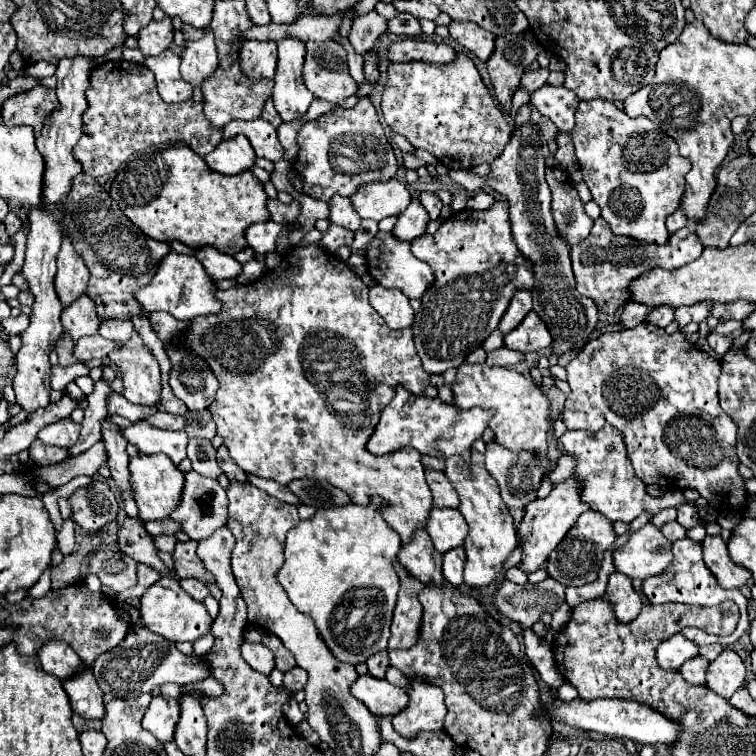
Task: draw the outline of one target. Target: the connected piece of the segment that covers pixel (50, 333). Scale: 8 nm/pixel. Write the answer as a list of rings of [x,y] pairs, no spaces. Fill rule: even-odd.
[[[76,57],[76,59],[60,59],[58,63],[58,71],[56,71],[56,79],[58,79],[58,85],[56,85],[56,95],[58,95],[58,101],[60,101],[60,107],[44,121],[44,127],[42,127],[42,133],[40,137],[36,139],[36,147],[40,151],[40,155],[44,157],[44,207],[36,207],[36,211],[30,211],[30,233],[28,233],[28,243],[26,243],[26,263],[22,267],[24,271],[24,277],[30,285],[30,291],[34,293],[36,301],[32,305],[32,313],[30,313],[30,327],[20,335],[22,337],[22,347],[16,355],[16,367],[18,367],[18,373],[14,377],[14,393],[16,393],[16,403],[26,411],[26,413],[32,413],[40,407],[46,407],[50,403],[50,361],[48,361],[48,355],[50,351],[54,349],[54,343],[58,341],[60,333],[64,331],[62,323],[60,323],[60,313],[62,313],[62,303],[56,295],[56,289],[54,289],[54,275],[56,275],[56,255],[60,251],[60,243],[62,243],[62,231],[60,231],[60,219],[64,219],[64,199],[68,197],[68,191],[72,189],[72,179],[76,175],[82,173],[82,167],[80,167],[80,161],[74,159],[74,145],[78,143],[80,135],[82,135],[82,113],[86,111],[86,95],[84,91],[88,89],[88,77],[90,77],[90,71],[92,71],[92,59],[84,59],[84,57]]]

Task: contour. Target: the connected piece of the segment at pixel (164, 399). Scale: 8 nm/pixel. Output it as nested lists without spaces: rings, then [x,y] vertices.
[[[162,383],[162,397],[158,401],[158,411],[168,411],[168,413],[174,413],[174,415],[184,415],[188,409],[184,407],[184,403],[180,403],[172,395],[170,385],[168,383]]]

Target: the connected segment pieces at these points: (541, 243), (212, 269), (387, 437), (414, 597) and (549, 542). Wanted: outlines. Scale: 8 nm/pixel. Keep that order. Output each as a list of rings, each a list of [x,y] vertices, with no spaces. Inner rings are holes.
[[[532,123],[516,127],[510,143],[504,147],[502,155],[490,165],[490,173],[486,177],[478,177],[470,169],[448,171],[448,177],[470,193],[478,191],[480,187],[492,187],[506,197],[512,239],[524,259],[532,263],[532,273],[536,275],[536,287],[532,287],[534,311],[536,315],[540,315],[552,335],[552,355],[560,357],[568,351],[582,349],[596,327],[598,309],[592,299],[576,291],[574,273],[570,267],[570,247],[560,239],[550,213],[550,189],[544,181],[544,155],[538,127]]]
[[[198,247],[194,255],[212,279],[234,279],[242,269],[242,265],[232,255],[220,253],[214,247]]]
[[[396,387],[396,395],[392,403],[384,407],[384,413],[380,415],[380,421],[374,427],[374,433],[368,439],[366,449],[372,455],[384,455],[384,453],[392,453],[410,445],[422,455],[430,455],[438,459],[462,455],[462,459],[466,461],[470,455],[470,445],[478,437],[482,437],[482,431],[488,427],[488,421],[492,415],[494,411],[486,411],[486,409],[462,411],[454,405],[442,403],[438,397],[436,399],[428,399],[424,395],[414,397],[404,387]]]
[[[396,563],[396,573],[400,577],[400,591],[394,609],[388,649],[410,649],[416,643],[422,623],[422,605],[418,601],[418,593],[424,585],[414,575],[410,575],[400,563]]]
[[[566,479],[564,483],[558,483],[552,487],[550,495],[544,499],[534,499],[528,503],[524,509],[524,517],[516,525],[518,541],[522,545],[522,559],[520,559],[520,569],[524,573],[538,571],[548,555],[554,551],[554,547],[564,539],[564,535],[574,527],[576,519],[590,507],[586,507],[580,501],[580,483],[576,479]]]

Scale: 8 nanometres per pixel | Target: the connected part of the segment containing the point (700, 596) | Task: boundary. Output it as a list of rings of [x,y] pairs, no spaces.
[[[680,539],[680,543],[672,543],[672,553],[674,553],[674,559],[670,563],[670,567],[666,567],[664,573],[660,575],[654,575],[654,577],[648,577],[644,583],[642,583],[642,593],[648,597],[648,601],[652,605],[662,605],[662,603],[686,603],[686,605],[716,605],[716,603],[722,603],[722,601],[734,601],[740,609],[740,623],[736,627],[736,631],[728,637],[718,637],[718,635],[706,635],[702,629],[696,629],[696,627],[686,627],[682,631],[682,635],[686,639],[690,639],[692,643],[696,643],[698,647],[702,645],[710,645],[710,643],[720,643],[720,645],[732,645],[736,643],[750,627],[750,621],[748,621],[748,611],[746,611],[746,605],[748,605],[748,599],[738,591],[738,589],[722,589],[718,585],[718,581],[714,579],[714,575],[708,571],[708,567],[704,565],[702,561],[702,551],[700,551],[700,543],[692,541],[692,539]]]

